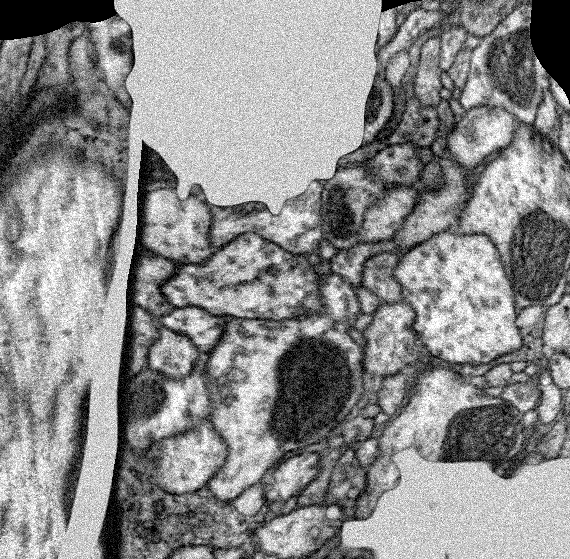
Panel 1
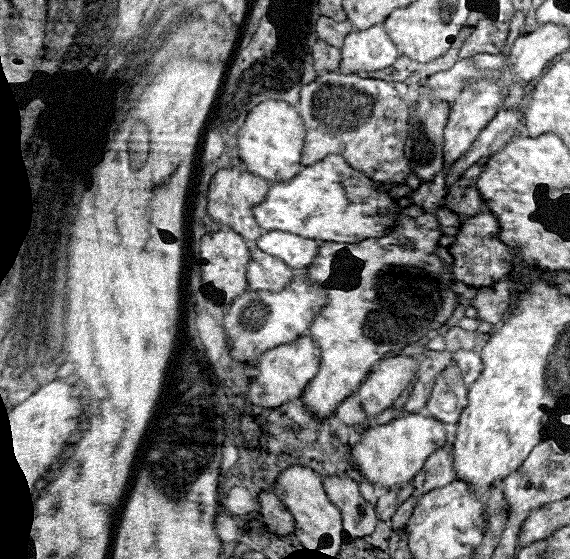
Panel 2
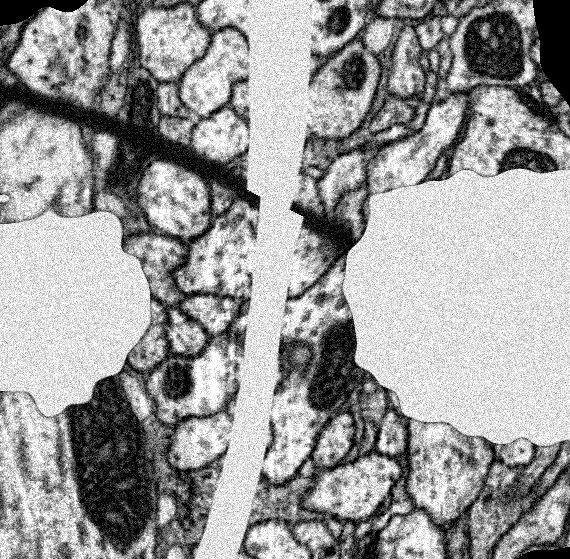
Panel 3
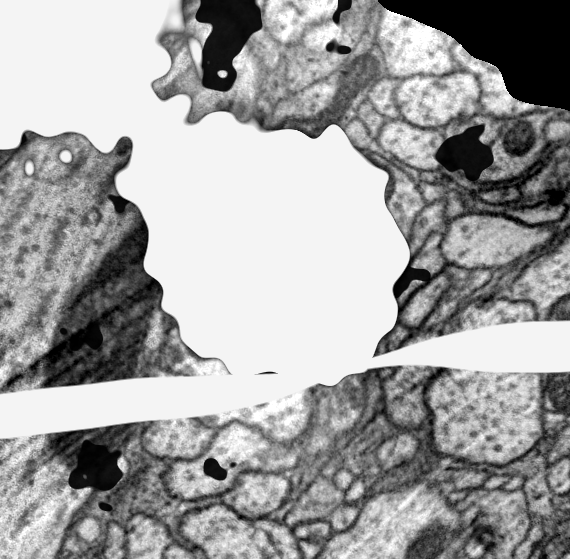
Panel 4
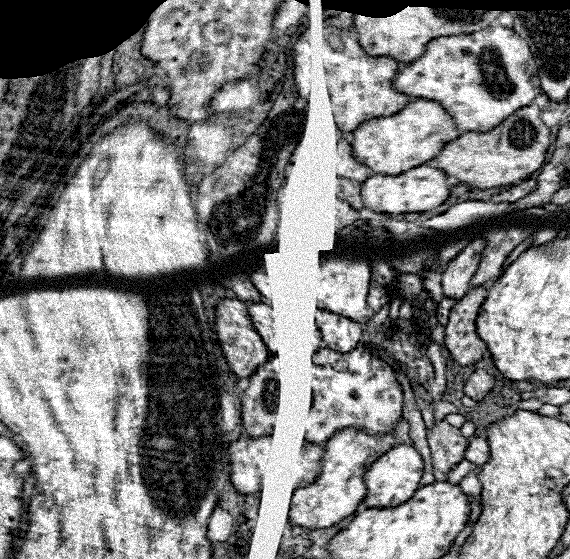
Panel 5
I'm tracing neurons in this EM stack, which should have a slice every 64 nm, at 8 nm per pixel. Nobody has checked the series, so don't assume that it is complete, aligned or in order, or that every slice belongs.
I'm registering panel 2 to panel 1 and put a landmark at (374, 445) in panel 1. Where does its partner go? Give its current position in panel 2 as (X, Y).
(478, 356)

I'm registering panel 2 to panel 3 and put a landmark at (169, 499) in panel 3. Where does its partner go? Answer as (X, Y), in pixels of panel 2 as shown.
(238, 440)

